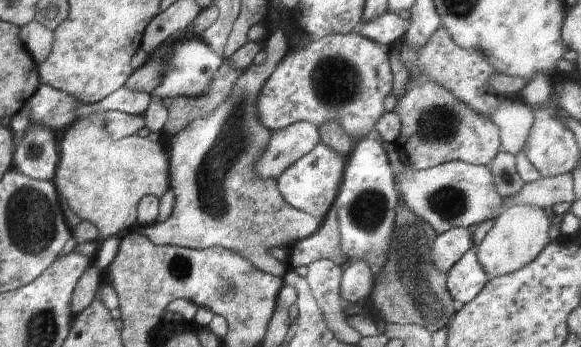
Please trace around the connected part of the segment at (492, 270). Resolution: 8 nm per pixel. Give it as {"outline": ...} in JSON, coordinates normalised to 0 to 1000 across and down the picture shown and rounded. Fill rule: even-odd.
{"outline":[[[886,588],[849,628],[849,651],[828,692],[828,703],[818,712],[821,749],[831,772],[831,784],[843,804],[855,795],[883,790],[900,767],[919,755],[928,732],[945,706],[945,628],[935,617],[935,599],[924,594],[904,594]]]}

